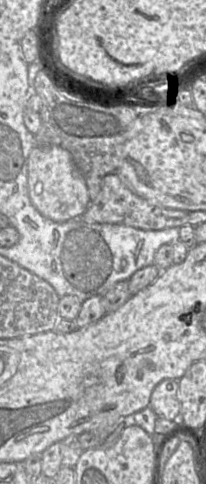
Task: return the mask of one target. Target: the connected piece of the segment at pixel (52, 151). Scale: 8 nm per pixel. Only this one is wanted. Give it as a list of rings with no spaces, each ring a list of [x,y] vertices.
[[[36,145],[28,156],[27,167],[29,197],[43,216],[56,222],[83,216],[91,199],[84,176],[67,150],[57,145]]]

